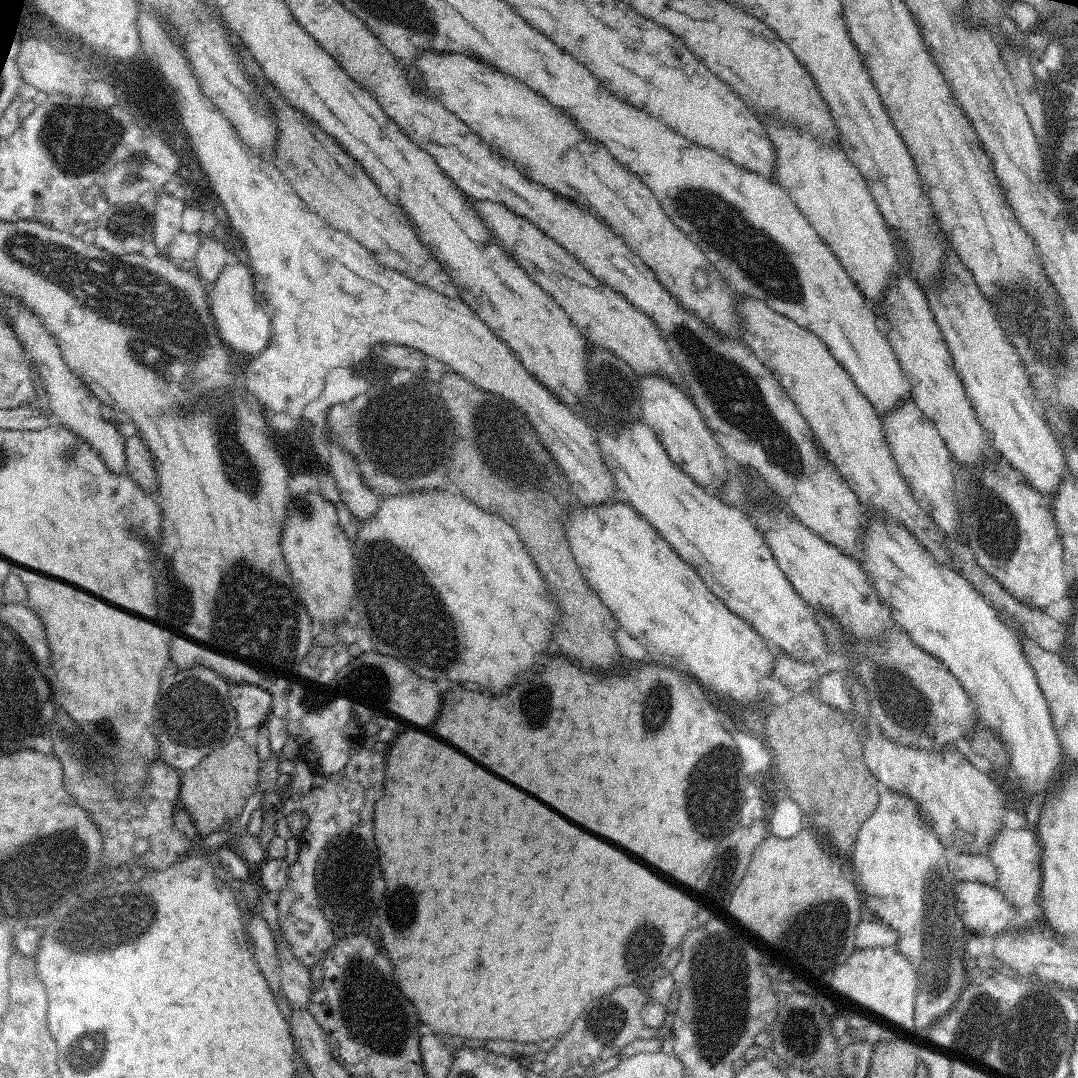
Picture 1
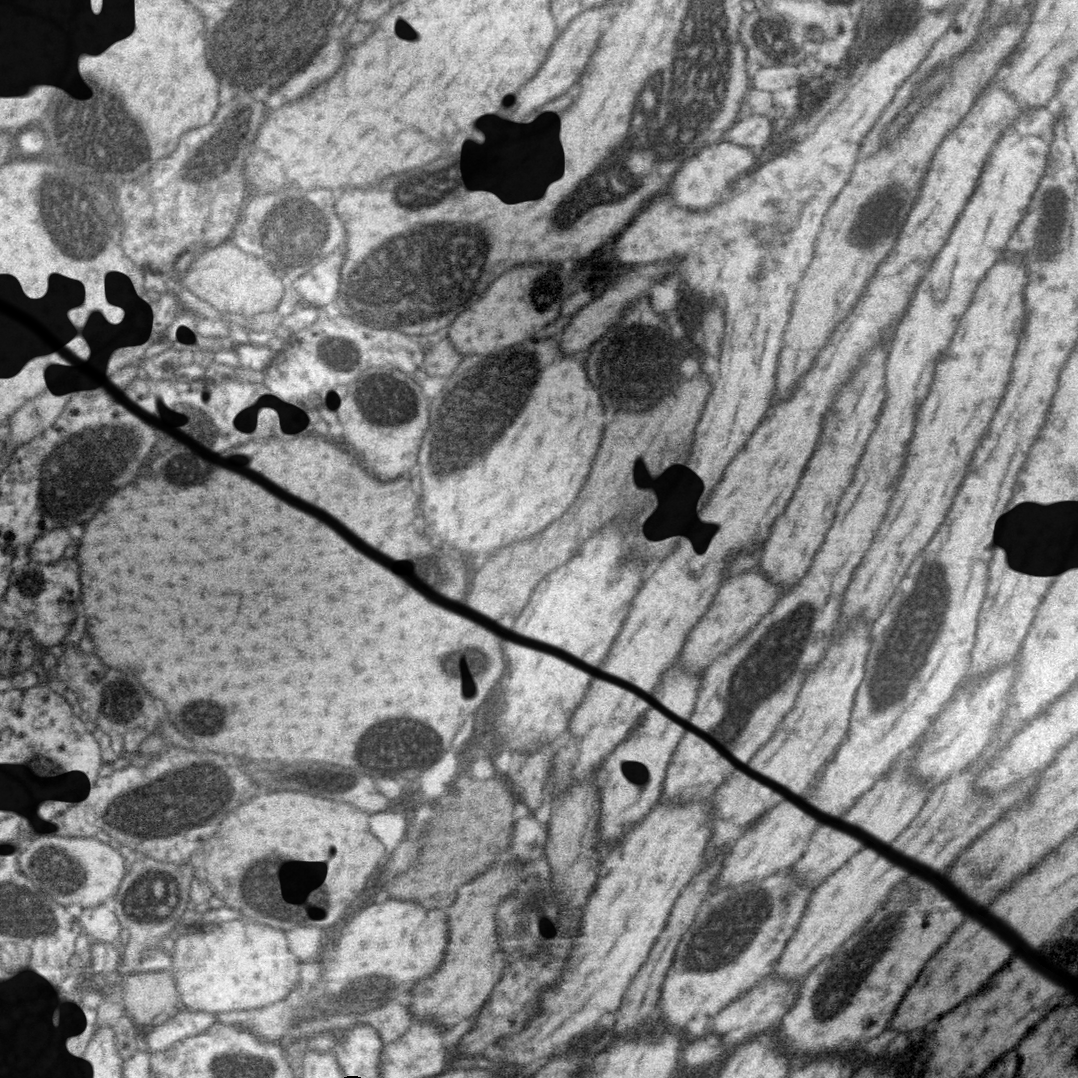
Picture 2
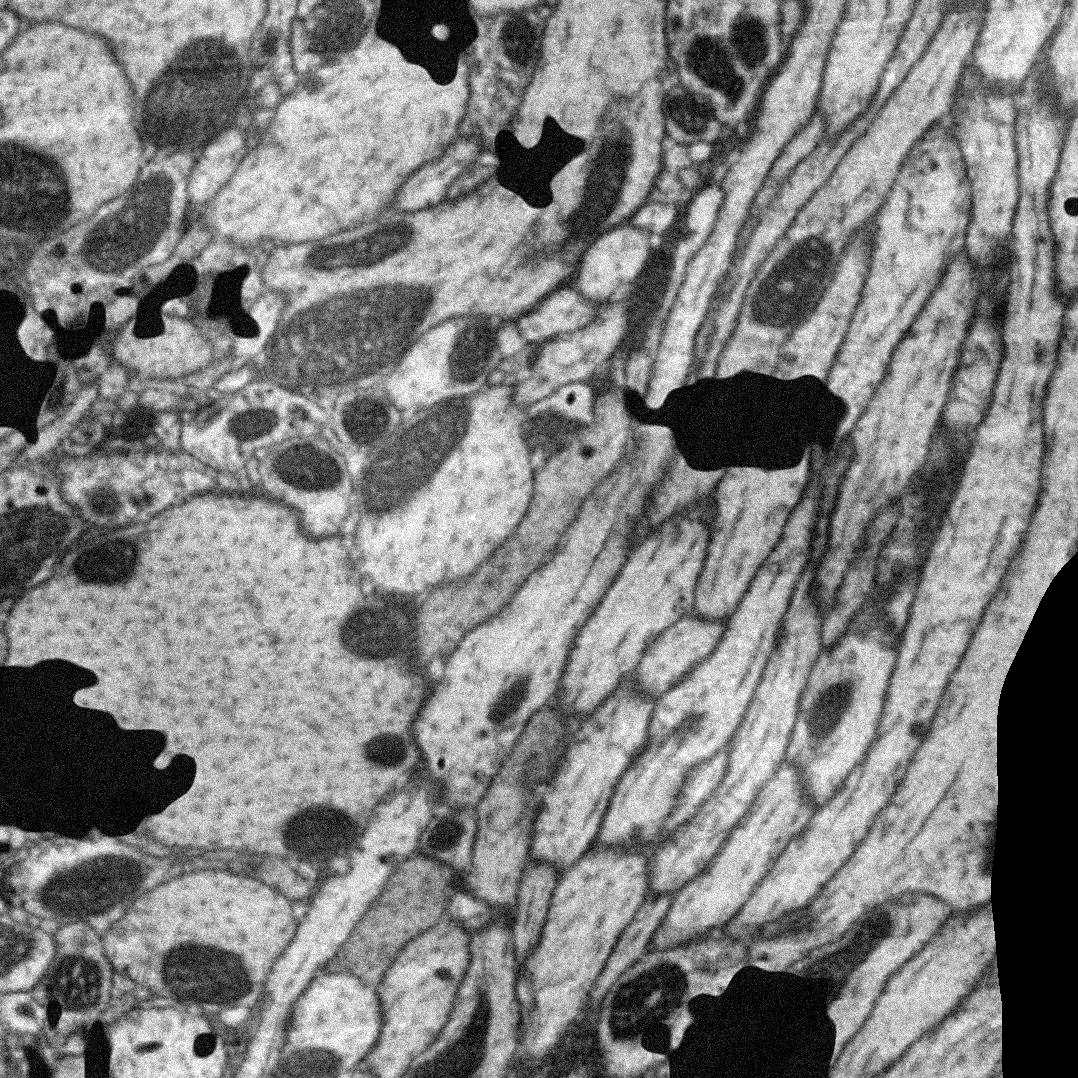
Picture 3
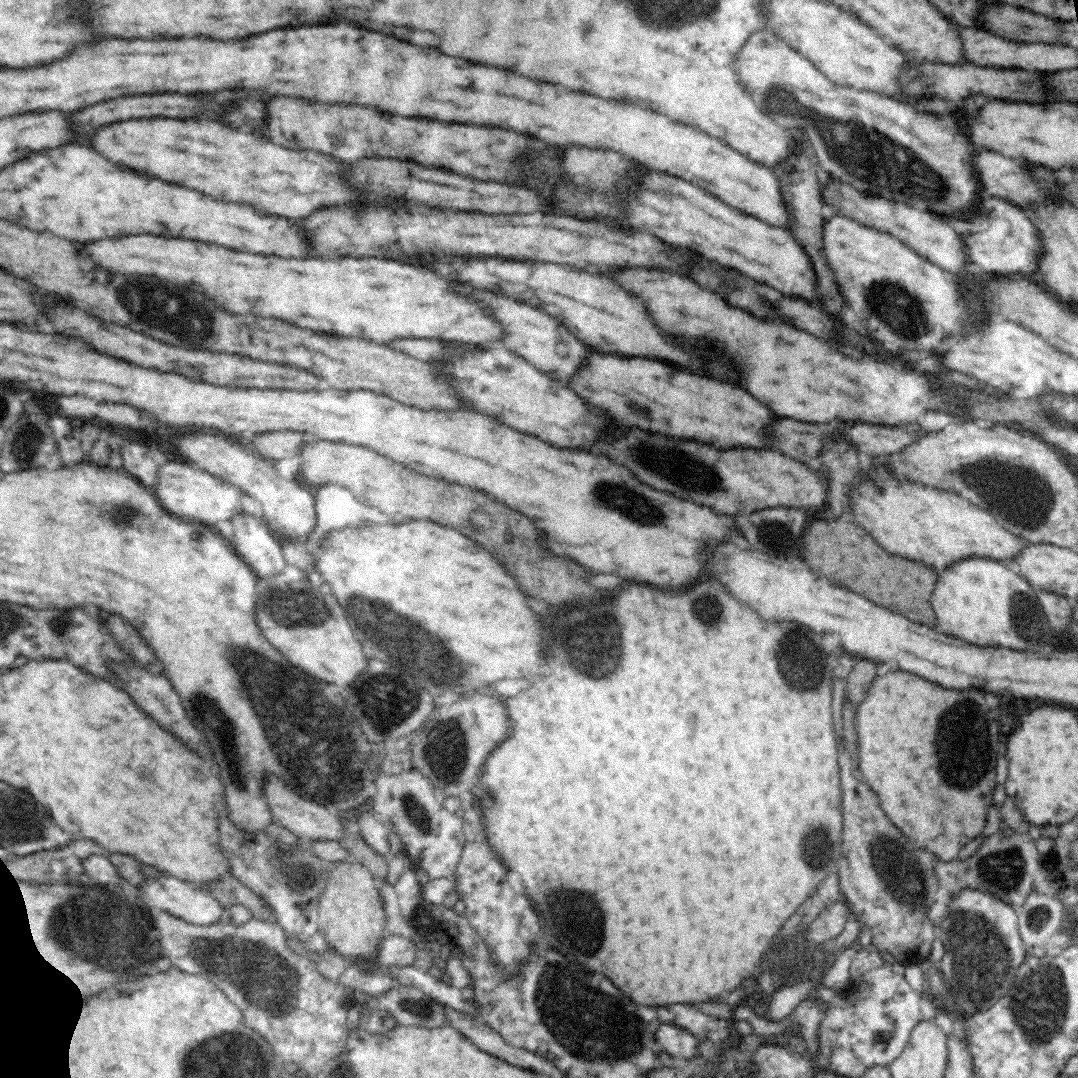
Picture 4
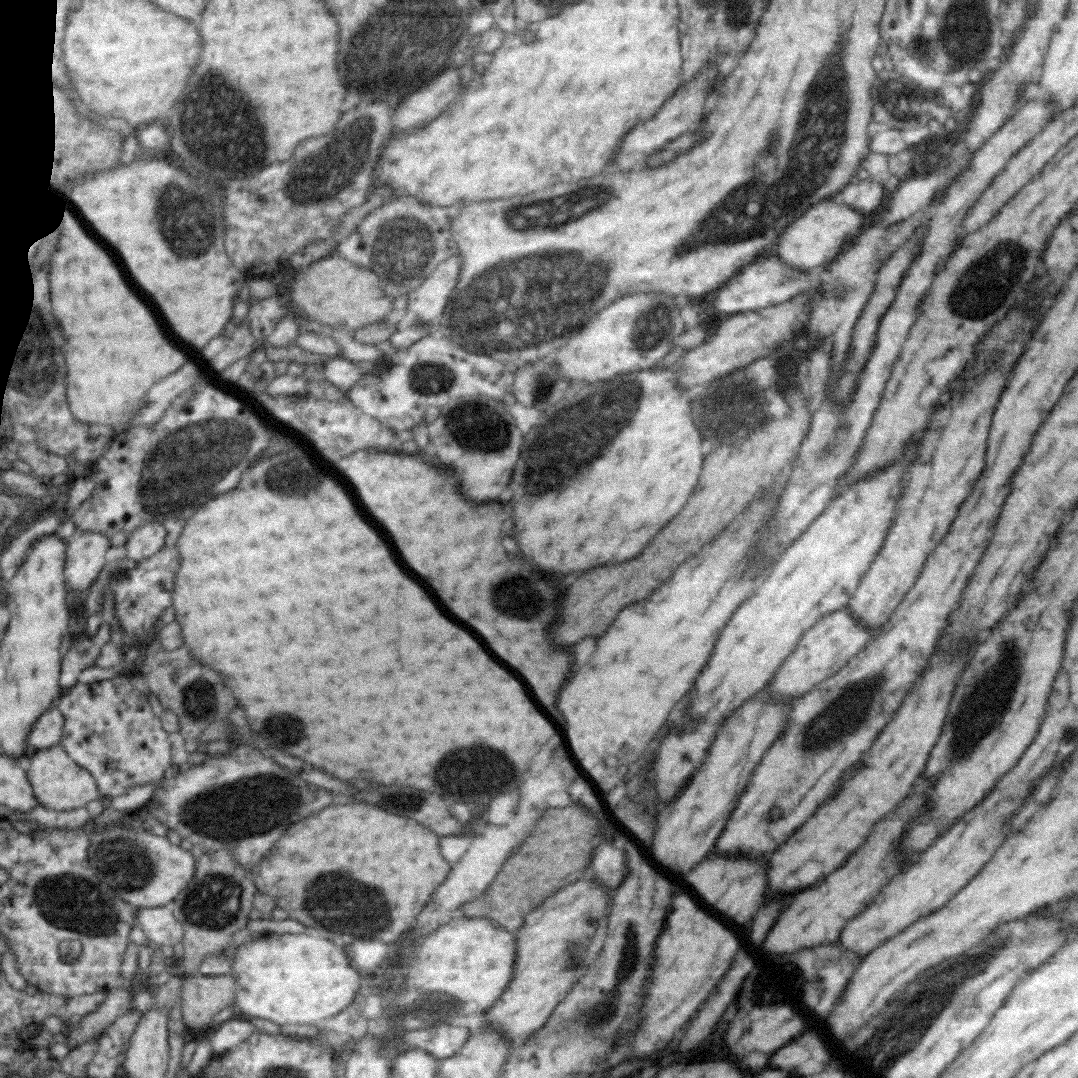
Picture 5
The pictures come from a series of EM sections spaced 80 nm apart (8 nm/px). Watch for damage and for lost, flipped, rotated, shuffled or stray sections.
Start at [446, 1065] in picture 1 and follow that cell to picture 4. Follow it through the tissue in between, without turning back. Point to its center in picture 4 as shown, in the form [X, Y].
[675, 1040]

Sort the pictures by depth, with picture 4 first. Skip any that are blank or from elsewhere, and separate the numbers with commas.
4, 3, 5, 2, 1

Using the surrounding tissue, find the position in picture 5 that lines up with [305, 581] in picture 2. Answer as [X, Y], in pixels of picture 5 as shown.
[389, 600]

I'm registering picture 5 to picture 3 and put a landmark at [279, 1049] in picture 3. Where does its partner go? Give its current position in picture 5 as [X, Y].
[419, 986]

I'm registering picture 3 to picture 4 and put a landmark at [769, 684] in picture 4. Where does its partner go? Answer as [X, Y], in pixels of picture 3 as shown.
[308, 795]

